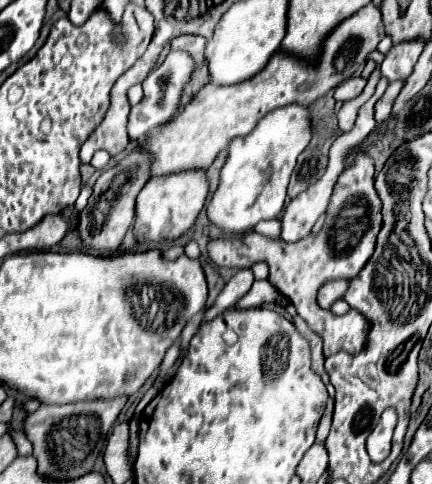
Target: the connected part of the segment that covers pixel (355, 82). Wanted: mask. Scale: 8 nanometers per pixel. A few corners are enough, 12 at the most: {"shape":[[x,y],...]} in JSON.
{"shape":[[360,76],[336,88],[336,102],[348,102],[360,96],[366,86]]}

